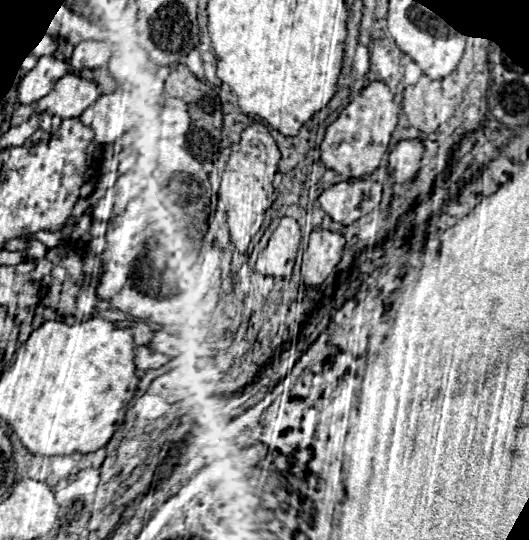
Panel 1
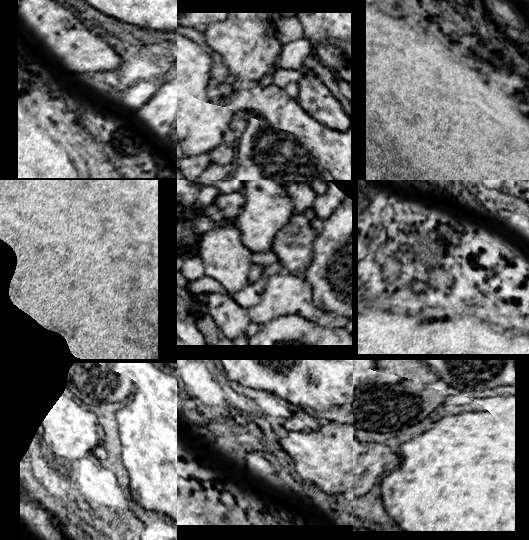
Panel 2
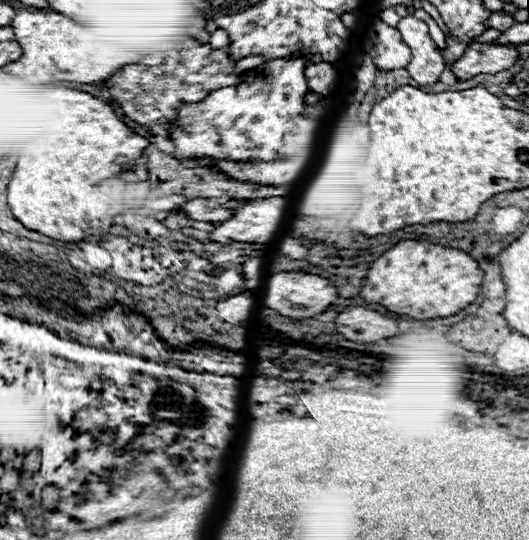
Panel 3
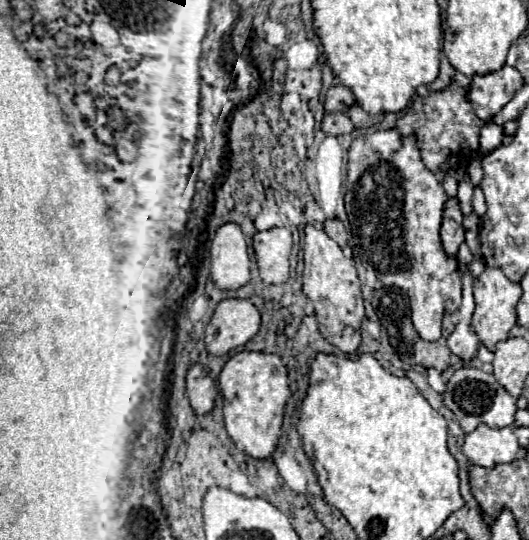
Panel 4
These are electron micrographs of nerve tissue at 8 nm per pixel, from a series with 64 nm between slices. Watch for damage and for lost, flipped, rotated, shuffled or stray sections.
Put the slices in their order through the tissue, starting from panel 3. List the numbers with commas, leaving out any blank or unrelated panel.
3, 4, 1, 2

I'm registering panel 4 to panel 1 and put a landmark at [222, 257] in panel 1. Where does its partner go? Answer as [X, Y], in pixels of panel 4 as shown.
[326, 220]

